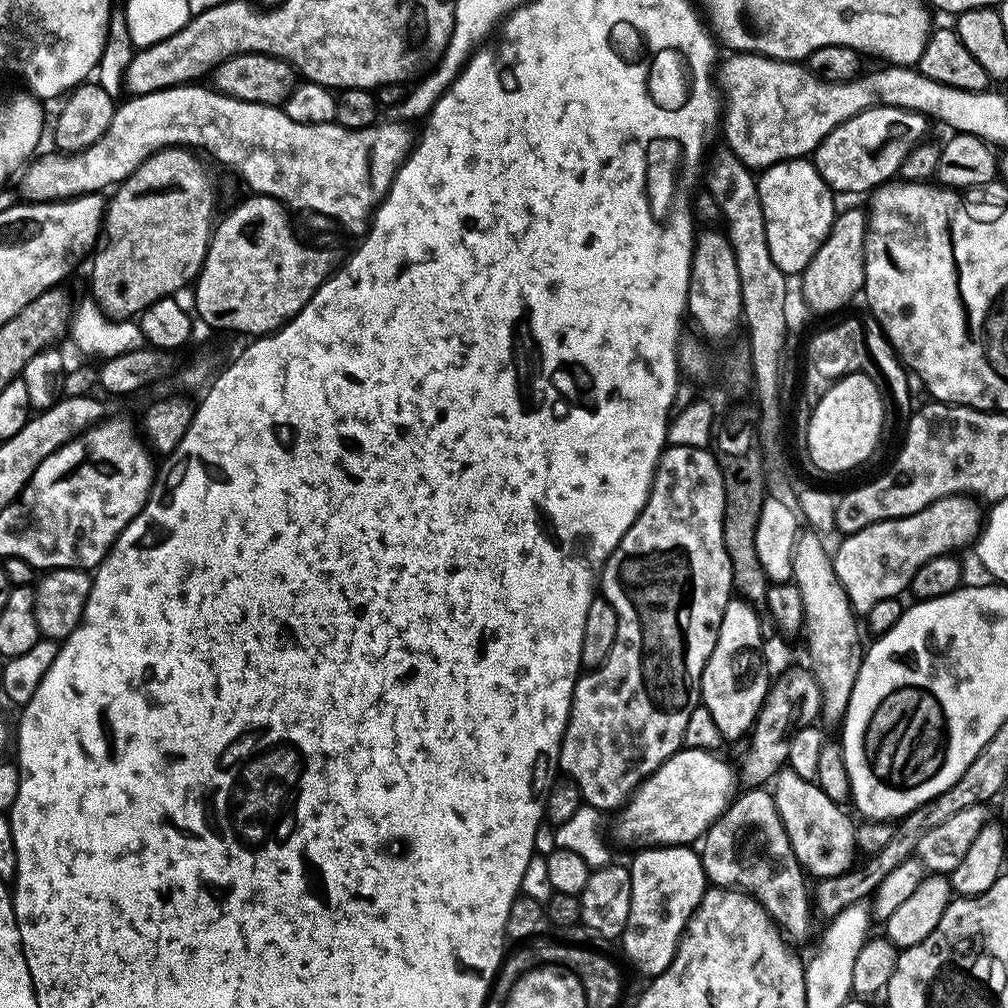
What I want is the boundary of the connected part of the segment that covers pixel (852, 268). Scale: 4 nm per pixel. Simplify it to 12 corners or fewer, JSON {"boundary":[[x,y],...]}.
{"boundary":[[865,209],[837,211],[799,277],[816,312],[836,312],[864,286]]}

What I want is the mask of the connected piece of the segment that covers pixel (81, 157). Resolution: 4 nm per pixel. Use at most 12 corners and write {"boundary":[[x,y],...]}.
{"boundary":[[189,82],[37,155],[28,202],[205,148],[255,195],[360,234],[412,150],[404,122],[294,122]]}

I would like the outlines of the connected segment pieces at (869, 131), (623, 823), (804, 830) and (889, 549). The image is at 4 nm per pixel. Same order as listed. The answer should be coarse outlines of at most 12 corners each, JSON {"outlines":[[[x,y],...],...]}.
{"outlines":[[[867,108],[810,159],[833,193],[871,193],[899,173],[930,120]],[[681,746],[619,809],[635,846],[692,846],[738,772]],[[787,766],[770,791],[801,869],[857,863],[857,825]],[[947,496],[847,533],[832,556],[853,612],[930,558],[975,545],[982,508]]]}

